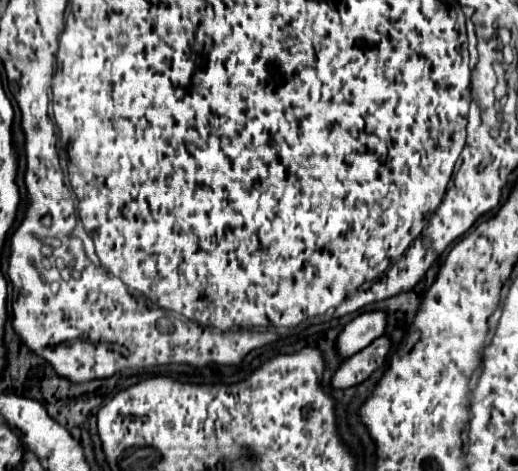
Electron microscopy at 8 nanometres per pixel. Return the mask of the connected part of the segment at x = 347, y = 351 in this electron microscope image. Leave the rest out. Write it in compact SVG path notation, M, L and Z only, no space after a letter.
M382 311L362 313L356 319L348 321L336 337L336 351L342 359L362 351L386 329L386 315Z

